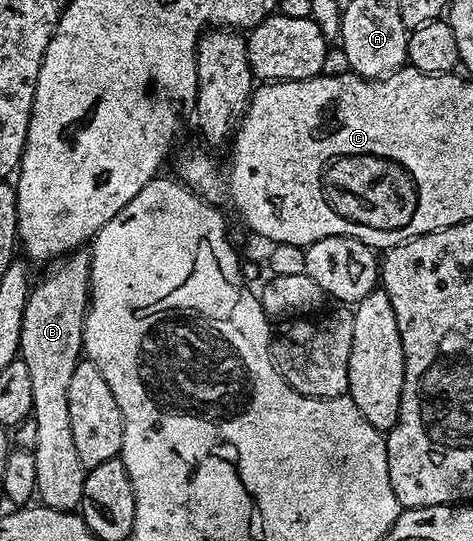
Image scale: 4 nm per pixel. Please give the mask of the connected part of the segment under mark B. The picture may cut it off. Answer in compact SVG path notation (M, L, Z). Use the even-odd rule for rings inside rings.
M74 251L56 266L58 269L54 273L47 274L38 285L36 282L29 290L21 328L19 357L20 360L27 363L27 371L31 375L31 397L33 399L31 419L37 428L37 441L31 450L35 455L36 496L39 498L40 504L47 506L48 509L64 513L80 510L83 483L87 472L85 465L79 459L79 451L75 451L75 438L71 436L71 411L67 408L67 387L71 383L71 374L83 357L85 315L89 312L90 260L88 252Z

